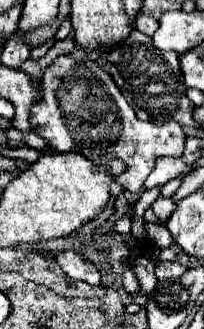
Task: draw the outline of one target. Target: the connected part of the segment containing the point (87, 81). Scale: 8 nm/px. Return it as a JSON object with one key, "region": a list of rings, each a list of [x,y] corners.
{"region":[[[59,57],[53,65],[55,67],[47,69],[39,83],[43,101],[31,109],[31,125],[35,125],[35,133],[49,141],[51,149],[59,153],[75,151],[101,165],[113,159],[125,161],[127,171],[116,177],[116,182],[131,193],[139,193],[143,189],[145,179],[159,157],[183,155],[187,137],[183,127],[175,121],[167,121],[163,125],[139,121],[111,75],[107,75],[97,63]]]}

